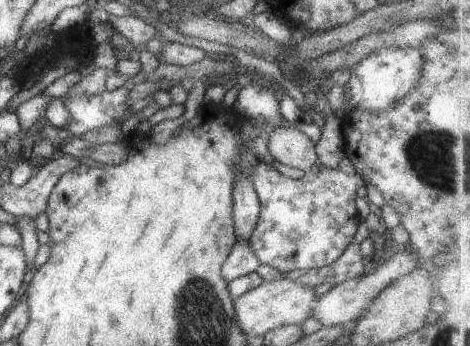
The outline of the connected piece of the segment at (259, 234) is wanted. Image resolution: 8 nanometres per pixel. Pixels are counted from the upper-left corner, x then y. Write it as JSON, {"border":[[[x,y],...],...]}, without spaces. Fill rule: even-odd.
{"border":[[[259,162],[251,171],[251,183],[261,205],[259,223],[249,237],[249,247],[255,251],[259,263],[290,273],[293,270],[317,269],[337,261],[345,249],[354,242],[354,236],[359,226],[360,215],[356,207],[356,192],[360,189],[361,177],[355,173],[348,175],[342,170],[329,169],[321,163],[307,171],[301,179],[285,177],[271,165]]]}

